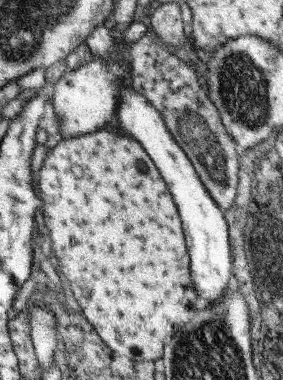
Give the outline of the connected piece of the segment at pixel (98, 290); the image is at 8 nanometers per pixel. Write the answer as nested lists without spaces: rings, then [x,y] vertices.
[[[100,129],[89,134],[82,134],[78,138],[63,139],[59,142],[58,146],[54,146],[50,149],[50,152],[47,152],[48,158],[44,160],[40,170],[38,186],[42,190],[42,194],[46,196],[44,198],[44,204],[46,204],[44,220],[46,220],[46,228],[50,230],[52,250],[62,264],[62,274],[68,278],[70,288],[74,292],[74,298],[82,306],[84,316],[88,318],[88,322],[94,326],[94,330],[98,332],[102,342],[106,342],[106,346],[110,350],[136,362],[159,360],[163,356],[163,348],[166,343],[172,340],[173,335],[182,326],[188,325],[198,312],[198,306],[196,306],[198,298],[196,298],[196,290],[194,290],[194,284],[192,284],[192,278],[190,278],[190,256],[188,256],[188,250],[186,250],[186,240],[184,240],[184,234],[182,234],[182,224],[180,224],[176,204],[172,202],[172,196],[168,194],[168,188],[166,188],[164,180],[160,178],[158,170],[154,168],[154,164],[150,162],[148,154],[133,139],[130,140],[126,136]]]

